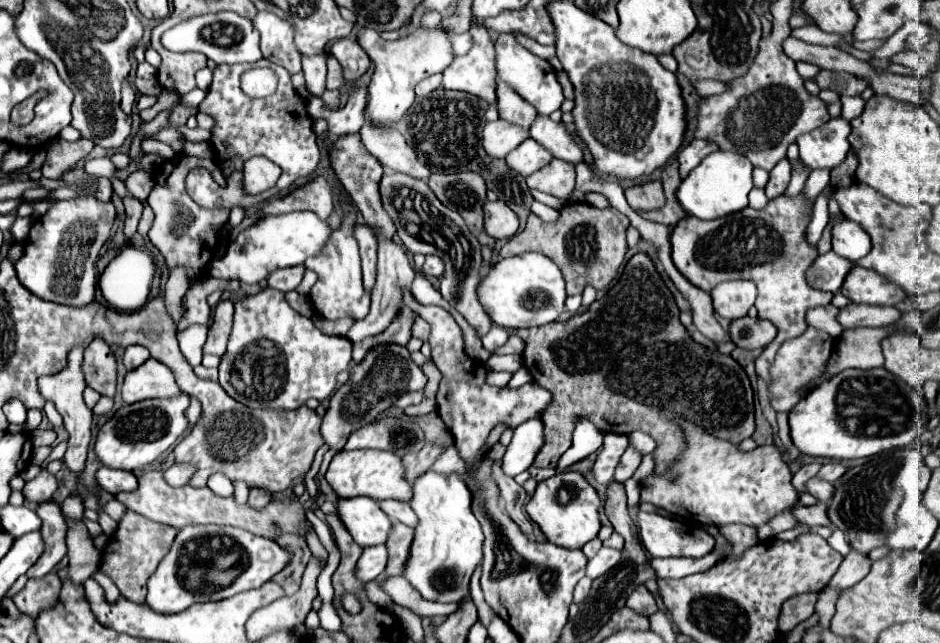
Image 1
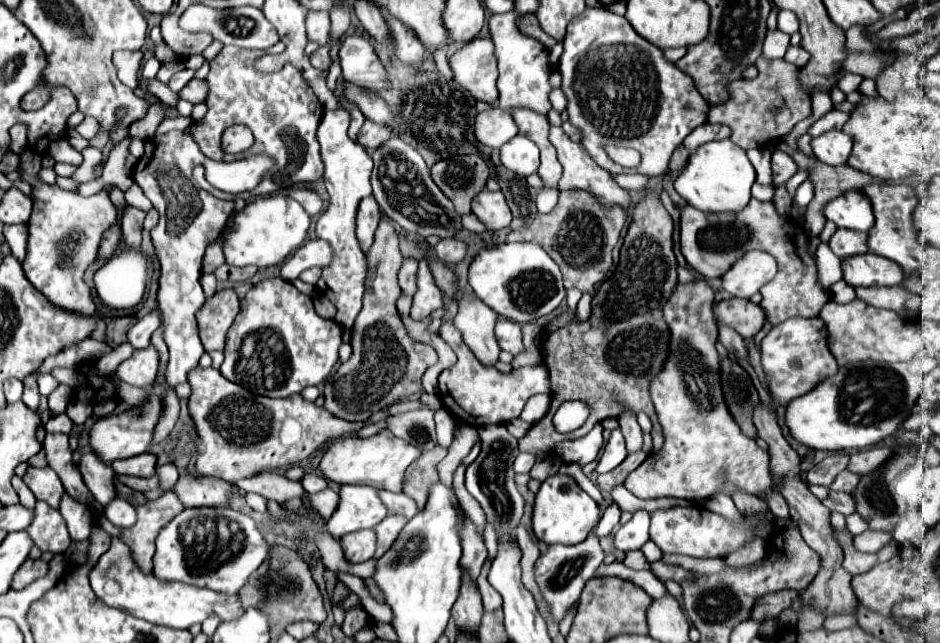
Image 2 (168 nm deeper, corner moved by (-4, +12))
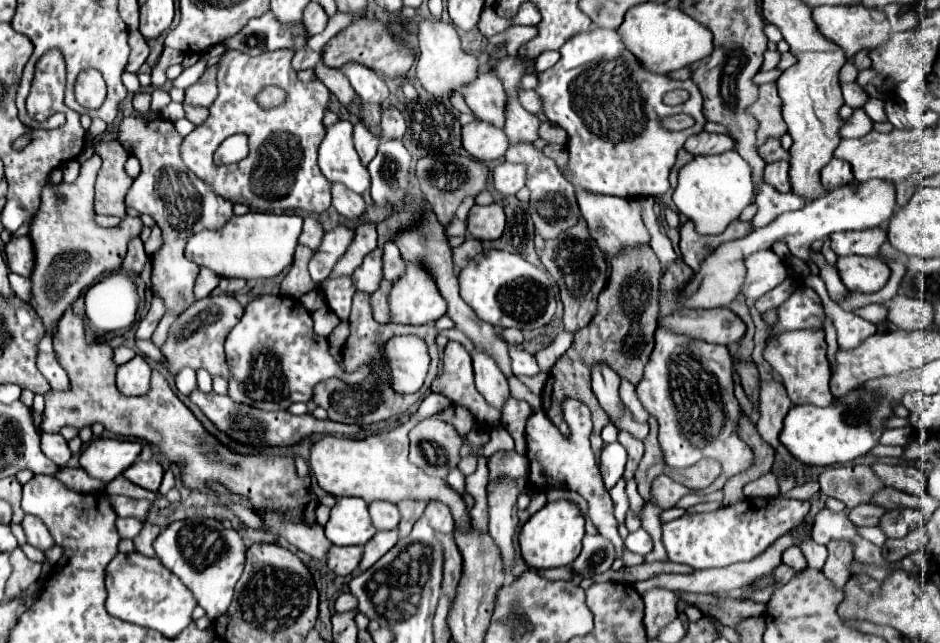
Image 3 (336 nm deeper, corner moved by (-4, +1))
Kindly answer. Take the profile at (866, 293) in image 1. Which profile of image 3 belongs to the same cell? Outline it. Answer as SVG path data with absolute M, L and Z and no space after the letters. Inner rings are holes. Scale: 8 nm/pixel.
M838 258L838 274L850 292L872 294L882 290L890 280L888 264L880 258Z

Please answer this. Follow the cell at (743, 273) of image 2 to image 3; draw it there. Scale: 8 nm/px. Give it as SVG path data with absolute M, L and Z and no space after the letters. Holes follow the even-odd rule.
M760 250L748 256L746 270L748 272L742 284L742 296L746 300L758 300L788 278L784 262L772 250Z

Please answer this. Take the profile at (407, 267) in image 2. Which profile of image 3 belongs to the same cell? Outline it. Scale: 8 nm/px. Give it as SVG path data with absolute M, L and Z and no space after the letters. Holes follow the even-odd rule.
M392 242L384 244L382 260L384 260L384 278L386 280L394 282L396 278L402 278L406 274L406 266L400 258L400 250L396 248L396 244L392 244Z

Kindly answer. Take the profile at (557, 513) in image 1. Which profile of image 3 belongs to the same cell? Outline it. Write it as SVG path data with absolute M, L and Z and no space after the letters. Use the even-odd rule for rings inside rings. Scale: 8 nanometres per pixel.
M556 500L548 502L542 510L530 516L530 520L522 526L520 530L520 552L522 558L530 568L544 570L544 568L556 568L556 566L568 566L580 550L582 550L582 540L584 540L584 530L586 520L578 504L570 500Z

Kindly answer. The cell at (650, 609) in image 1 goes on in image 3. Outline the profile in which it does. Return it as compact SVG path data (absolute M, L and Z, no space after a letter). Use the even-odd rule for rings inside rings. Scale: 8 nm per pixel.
M564 400L564 418L570 426L570 438L562 438L560 432L556 430L556 426L552 426L552 422L544 411L533 413L526 424L526 442L528 442L528 460L530 460L530 484L536 490L546 490L546 488L556 488L556 484L560 488L568 488L578 492L580 496L586 498L588 506L590 506L590 518L594 522L594 526L598 528L600 534L604 534L604 538L608 542L614 544L616 550L616 558L624 556L624 540L618 534L618 522L612 514L612 500L608 490L604 488L598 464L596 464L596 456L594 450L590 446L590 432L592 432L592 420L590 420L590 410L578 402L578 400Z

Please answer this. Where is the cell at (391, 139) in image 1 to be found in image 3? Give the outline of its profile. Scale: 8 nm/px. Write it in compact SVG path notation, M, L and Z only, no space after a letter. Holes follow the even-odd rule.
M316 66L316 76L320 82L324 82L328 86L328 90L340 100L342 106L350 106L358 100L358 94L354 92L354 88L350 86L348 78L344 78L344 74L336 68L328 68L328 66Z

